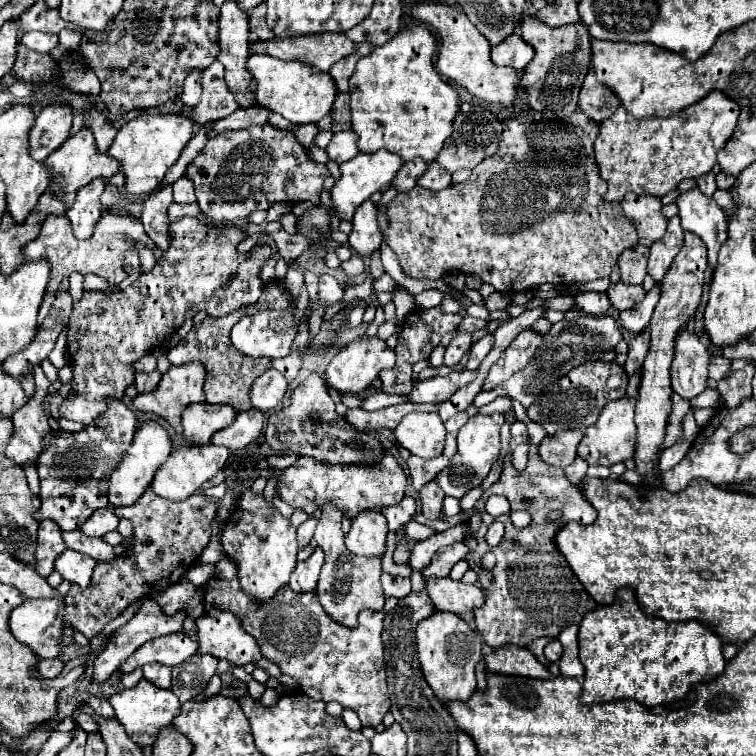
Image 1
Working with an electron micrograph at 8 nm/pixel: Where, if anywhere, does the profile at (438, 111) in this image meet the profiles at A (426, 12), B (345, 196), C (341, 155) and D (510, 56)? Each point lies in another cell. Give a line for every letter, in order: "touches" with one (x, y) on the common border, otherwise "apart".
A: touches (434, 63)
B: touches (384, 149)
C: touches (356, 138)
D: apart

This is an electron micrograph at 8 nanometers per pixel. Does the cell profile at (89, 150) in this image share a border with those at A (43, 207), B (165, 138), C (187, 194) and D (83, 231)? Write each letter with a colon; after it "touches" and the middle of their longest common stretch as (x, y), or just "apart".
A: touches (61, 203)
B: touches (115, 158)
C: apart
D: touches (82, 186)

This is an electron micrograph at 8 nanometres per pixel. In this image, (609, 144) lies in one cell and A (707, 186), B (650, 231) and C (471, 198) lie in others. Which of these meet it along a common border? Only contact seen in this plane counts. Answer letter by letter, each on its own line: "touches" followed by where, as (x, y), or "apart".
A: touches (703, 174)
B: touches (639, 194)
C: touches (599, 169)

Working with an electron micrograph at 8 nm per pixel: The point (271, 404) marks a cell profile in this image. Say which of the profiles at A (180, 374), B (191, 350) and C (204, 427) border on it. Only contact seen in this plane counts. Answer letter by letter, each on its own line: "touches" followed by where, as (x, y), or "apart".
A: apart
B: touches (253, 382)
C: apart

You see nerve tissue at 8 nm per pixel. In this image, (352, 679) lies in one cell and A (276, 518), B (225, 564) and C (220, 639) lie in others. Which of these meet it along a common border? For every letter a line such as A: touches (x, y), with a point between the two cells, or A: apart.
A: touches (253, 597)
B: touches (225, 577)
C: touches (240, 625)

